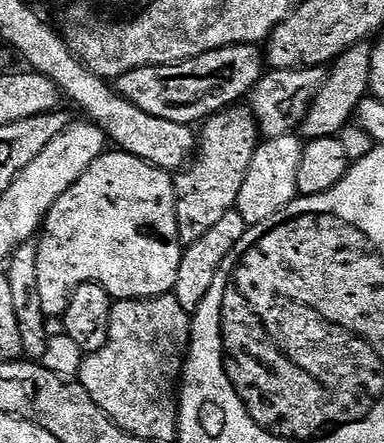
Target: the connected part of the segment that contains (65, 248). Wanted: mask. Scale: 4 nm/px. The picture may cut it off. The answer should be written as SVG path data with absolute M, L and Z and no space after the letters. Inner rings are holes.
M122 151L104 152L85 175L53 203L43 220L37 244L37 291L41 294L41 311L45 311L49 319L62 318L65 307L69 307L72 291L90 281L105 287L115 301L168 296L177 283L177 267L181 267L185 248L177 231L172 174Z

